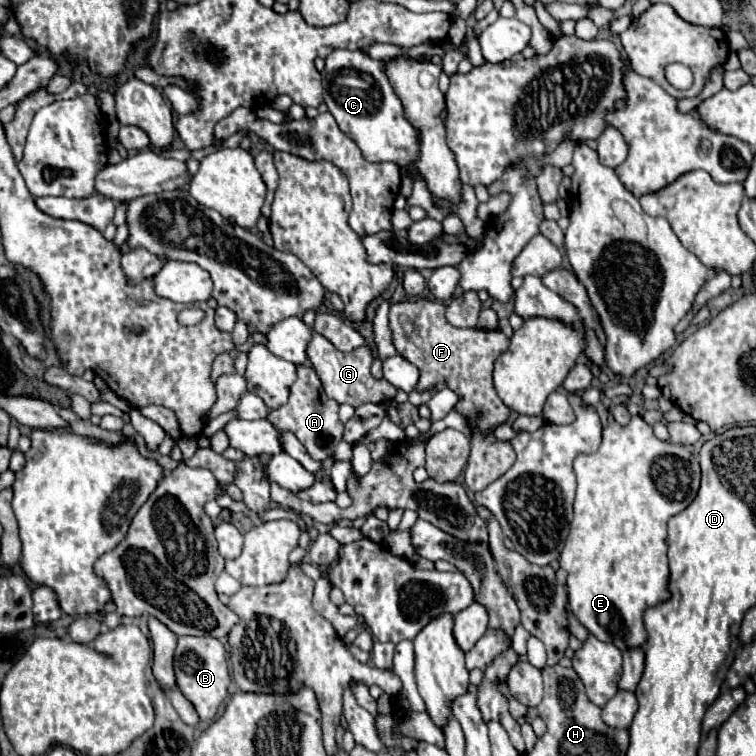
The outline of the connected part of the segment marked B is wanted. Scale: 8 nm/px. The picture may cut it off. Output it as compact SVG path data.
M179 637L173 667L181 693L195 705L199 717L213 719L219 705L227 697L227 687L231 683L223 643L213 637Z

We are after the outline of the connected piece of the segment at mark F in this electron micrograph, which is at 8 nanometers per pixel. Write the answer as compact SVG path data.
M429 299L391 305L389 329L397 353L421 371L415 387L417 393L425 393L439 383L445 383L459 395L455 411L461 413L471 427L471 455L465 467L465 483L471 491L483 491L489 483L505 475L517 459L511 443L493 435L495 427L503 425L511 413L511 409L497 397L491 381L493 361L509 347L509 337L499 329L457 329L445 321L445 305Z

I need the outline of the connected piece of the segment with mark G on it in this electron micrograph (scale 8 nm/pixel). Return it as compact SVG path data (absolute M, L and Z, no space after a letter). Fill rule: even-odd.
M313 333L309 347L307 347L307 357L309 357L313 369L317 371L325 393L331 399L335 399L337 403L349 403L353 407L359 407L363 403L381 403L383 399L391 399L397 391L389 381L373 379L373 375L369 371L373 357L371 357L371 351L367 347L359 347L359 349L353 349L349 353L341 353L323 335Z

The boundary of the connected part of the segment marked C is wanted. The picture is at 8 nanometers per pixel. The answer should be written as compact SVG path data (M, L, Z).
M335 49L325 59L323 69L323 99L329 107L329 113L335 117L339 129L349 135L361 149L363 157L371 163L383 163L391 161L397 163L401 169L405 169L413 177L413 193L407 199L407 205L419 205L425 209L427 217L443 221L451 213L451 203L445 203L445 199L435 197L421 173L415 171L415 161L419 159L419 131L405 119L405 109L397 93L393 91L393 85L389 83L389 77L385 75L385 63L377 61L365 55L363 51L349 51L349 49Z

